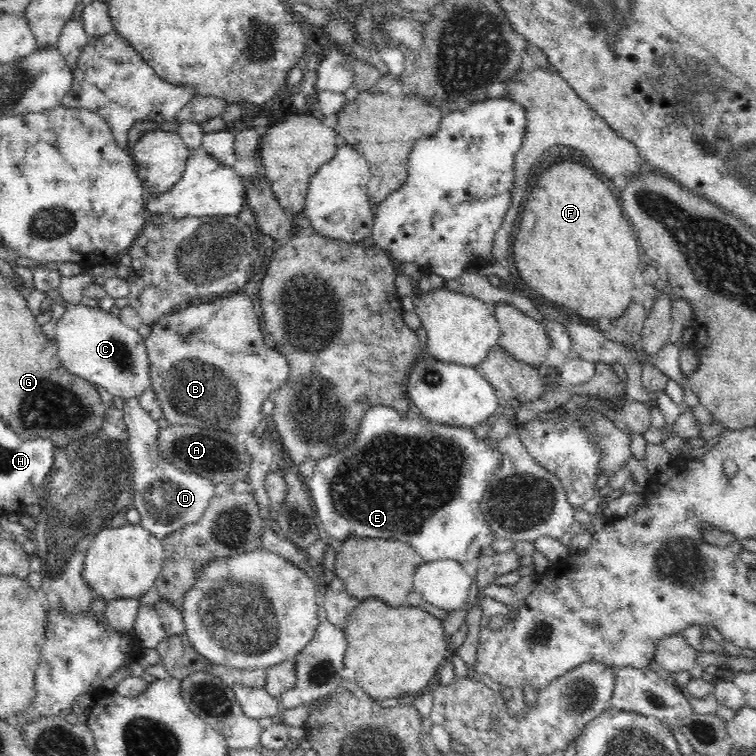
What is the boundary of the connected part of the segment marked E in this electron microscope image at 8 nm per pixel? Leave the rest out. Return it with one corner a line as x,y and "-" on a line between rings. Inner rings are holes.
380,404
372,406
372,408
368,408
364,412
364,418
360,422
360,434
356,436
356,440
348,448
344,448
338,454
333,453
331,456
318,460
316,472
314,472
314,476
312,476
306,486
307,489
310,489
310,494
318,511
316,517
322,528
329,534
330,539
342,541
348,538
394,539
412,545
425,562
446,559
463,563
464,561
473,561
478,558
482,549
490,546
495,538
490,525
486,523
484,515
482,515
481,502
488,484
492,482
492,478
500,470
500,466
502,466
502,454
496,449
494,443
491,440
478,438
472,429
432,422
416,410
404,416
397,410

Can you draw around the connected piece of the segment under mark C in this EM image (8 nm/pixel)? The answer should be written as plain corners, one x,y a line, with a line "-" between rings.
67,301
66,303
64,308
57,310
60,312
54,338
62,366
73,375
93,382
98,387
104,387
116,398
139,399
142,392
152,386
152,381
148,351
138,329
126,326
120,318
110,315
100,307
92,308

